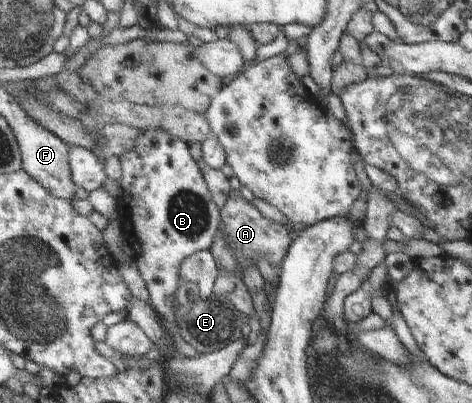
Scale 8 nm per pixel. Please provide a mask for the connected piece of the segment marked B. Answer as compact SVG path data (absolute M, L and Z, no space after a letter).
M161 129L143 130L143 135L137 139L137 147L133 149L133 151L121 155L120 160L124 174L122 182L120 183L122 191L121 197L118 199L118 213L121 221L121 229L123 231L123 239L125 239L133 249L133 258L149 291L149 302L159 314L161 325L165 327L165 331L167 331L171 337L175 335L175 333L181 335L181 327L179 327L179 323L177 323L177 303L175 303L175 293L179 291L181 283L181 271L179 271L179 269L181 269L181 265L183 265L183 261L185 261L187 257L191 257L191 255L198 251L211 249L215 241L215 235L217 235L217 231L219 231L219 225L221 225L220 207L213 201L211 191L209 191L209 187L207 187L207 183L205 183L205 179L203 179L203 174L199 169L198 163L191 157L189 145L187 145L183 139L177 139L175 135L169 135L167 131L161 131Z

